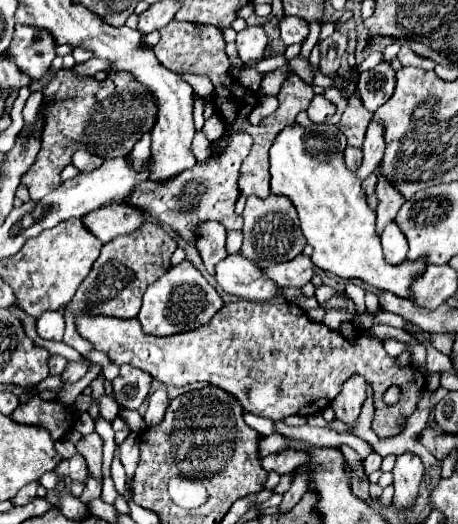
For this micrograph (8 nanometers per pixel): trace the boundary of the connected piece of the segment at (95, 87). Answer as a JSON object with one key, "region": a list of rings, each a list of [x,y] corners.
{"region":[[[62,68],[56,76],[46,74],[40,84],[42,90],[46,92],[46,104],[52,104],[52,108],[46,114],[44,142],[36,156],[36,162],[30,166],[30,172],[22,176],[22,184],[28,188],[30,198],[36,202],[42,200],[46,194],[50,194],[62,182],[60,172],[64,170],[64,166],[70,164],[72,154],[76,150],[84,148],[90,154],[96,154],[100,158],[116,158],[116,156],[130,154],[136,140],[144,132],[148,132],[152,128],[152,122],[156,120],[156,104],[152,102],[152,94],[148,94],[148,90],[144,90],[144,86],[140,86],[136,78],[132,78],[132,74],[128,72],[110,72],[110,76],[104,82],[98,82],[88,76],[74,76],[70,70]]]}

